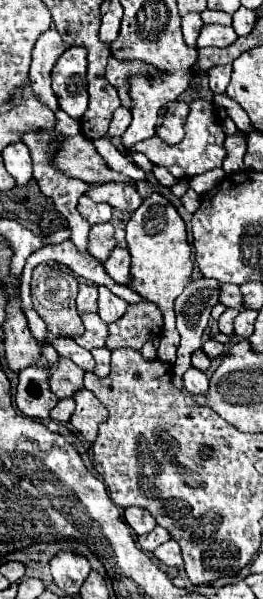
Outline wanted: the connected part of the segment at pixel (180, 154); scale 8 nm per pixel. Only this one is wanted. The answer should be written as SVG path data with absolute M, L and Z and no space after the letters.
M195 99L189 103L189 117L185 121L185 137L177 145L165 145L157 135L135 143L127 153L143 153L153 165L165 167L173 177L185 179L185 177L195 177L199 173L211 171L215 167L223 165L223 159L227 157L227 151L223 147L225 133L221 127L219 115L215 115L215 105L205 99Z

